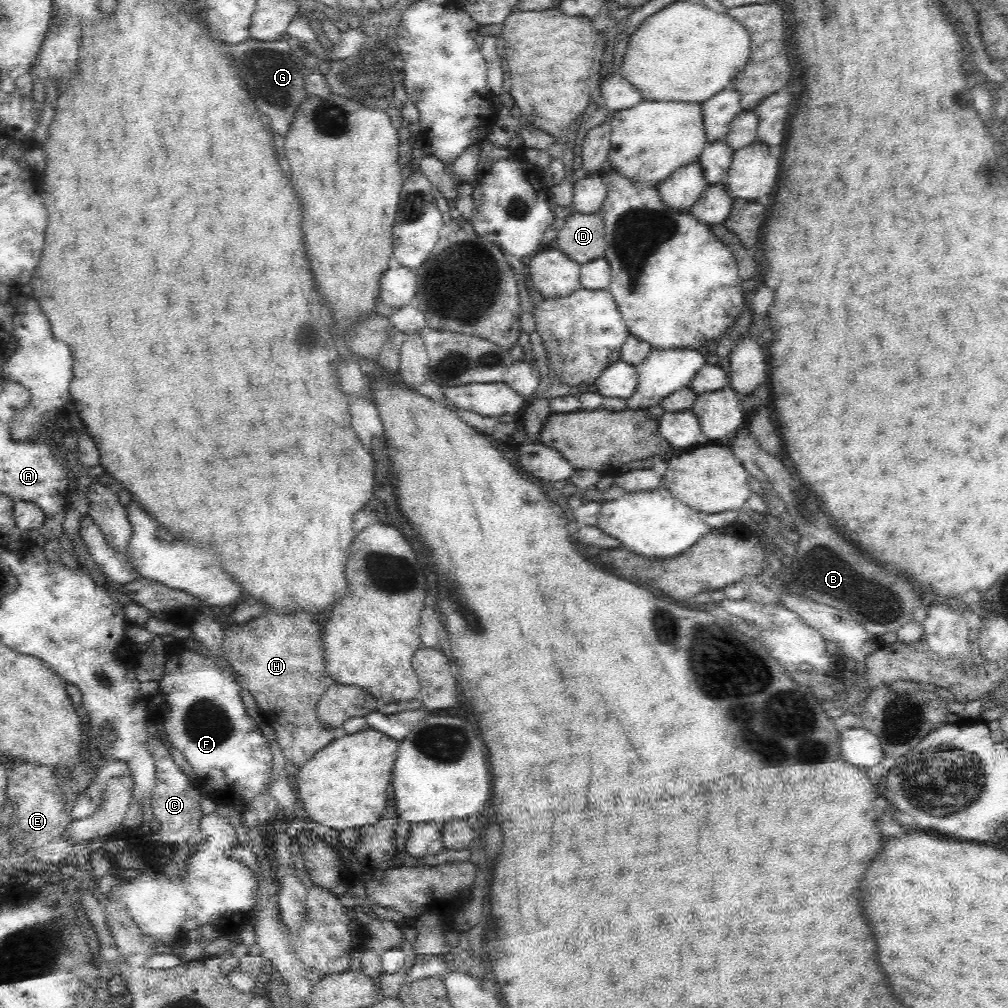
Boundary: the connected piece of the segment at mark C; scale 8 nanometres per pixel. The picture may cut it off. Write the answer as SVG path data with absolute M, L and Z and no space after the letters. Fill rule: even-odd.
M150 736L147 743L156 765L156 786L151 796L156 842L174 846L182 844L200 832L200 820L205 816L200 810L200 792L174 763L168 748L160 742L160 738Z

